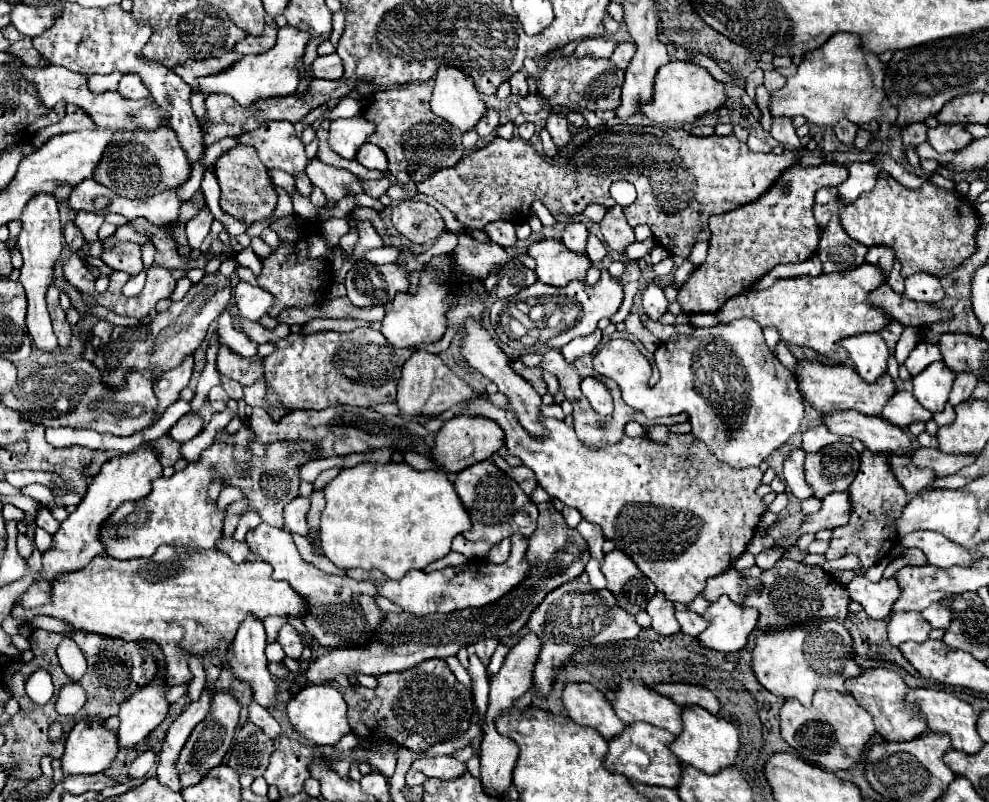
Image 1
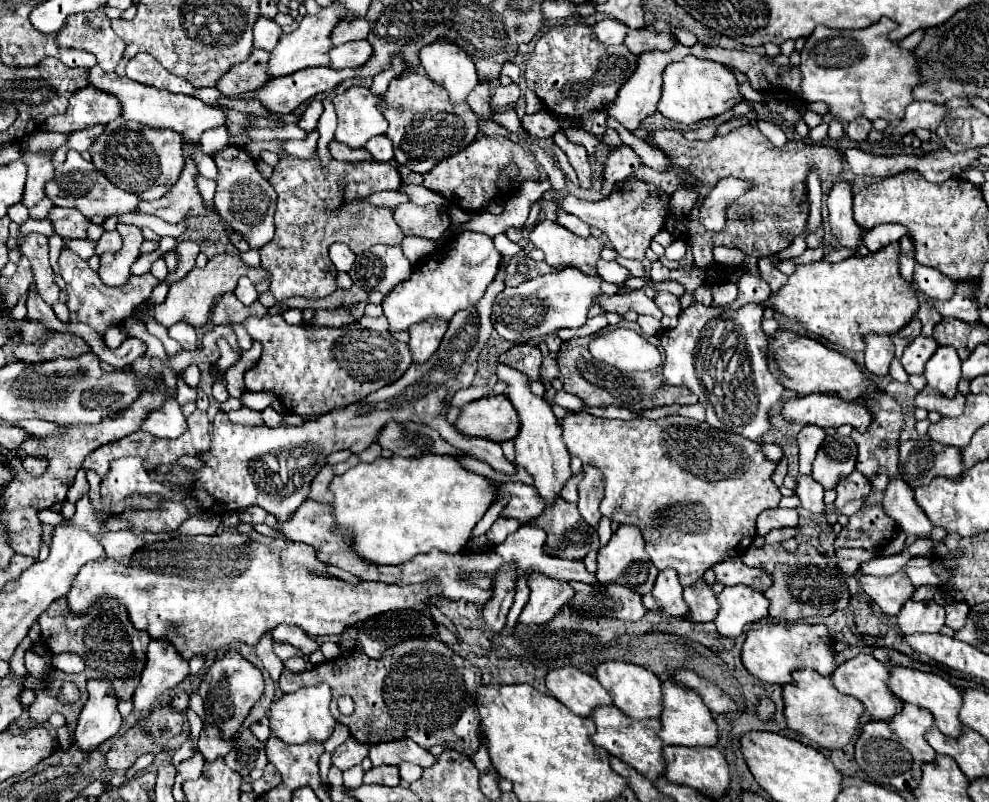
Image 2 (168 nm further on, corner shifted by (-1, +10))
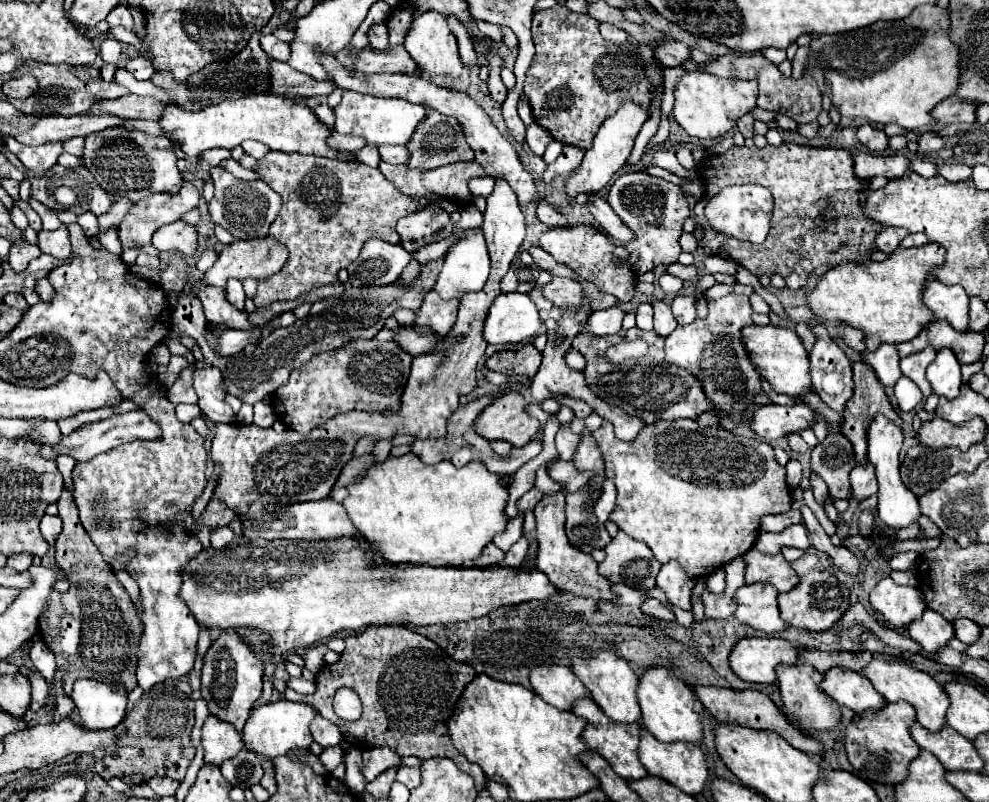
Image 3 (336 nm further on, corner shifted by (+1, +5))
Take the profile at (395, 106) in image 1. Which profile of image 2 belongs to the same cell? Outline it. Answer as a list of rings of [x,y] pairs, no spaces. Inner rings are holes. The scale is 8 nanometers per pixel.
[[[405,72],[391,80],[385,96],[389,108],[383,112],[389,120],[387,138],[393,140],[395,162],[413,172],[425,174],[441,160],[465,150],[477,140],[479,120],[467,104],[455,104],[441,86],[419,72]]]

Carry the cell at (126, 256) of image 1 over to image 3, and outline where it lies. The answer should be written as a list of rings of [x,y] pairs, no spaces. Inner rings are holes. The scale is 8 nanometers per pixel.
[[[183,183],[181,191],[175,193],[175,195],[169,195],[169,193],[155,193],[147,199],[141,199],[137,201],[133,207],[131,207],[131,213],[125,216],[125,219],[119,225],[119,239],[121,241],[123,249],[131,249],[137,247],[137,249],[143,249],[151,243],[151,235],[167,225],[167,223],[173,223],[177,221],[183,213],[195,209],[199,205],[199,191],[191,185],[191,183]]]

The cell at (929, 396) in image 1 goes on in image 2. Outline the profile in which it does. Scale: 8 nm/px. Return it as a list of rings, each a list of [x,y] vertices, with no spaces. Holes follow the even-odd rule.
[[[939,346],[939,350],[927,362],[927,386],[939,390],[947,398],[957,394],[957,384],[961,380],[961,360],[953,346]]]

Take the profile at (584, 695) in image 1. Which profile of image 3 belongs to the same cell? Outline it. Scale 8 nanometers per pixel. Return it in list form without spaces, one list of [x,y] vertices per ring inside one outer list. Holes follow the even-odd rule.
[[[561,665],[535,667],[535,671],[531,671],[531,687],[549,705],[563,711],[571,711],[579,699],[591,699],[589,689],[579,681],[571,667]]]

